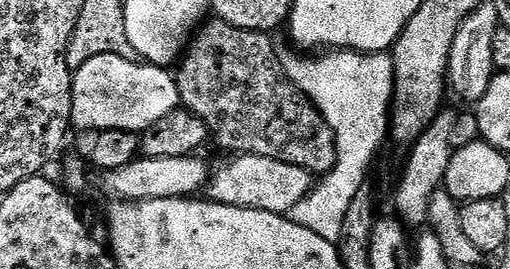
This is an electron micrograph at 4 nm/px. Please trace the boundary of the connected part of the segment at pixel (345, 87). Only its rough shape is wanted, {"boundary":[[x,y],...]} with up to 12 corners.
{"boundary":[[395,58],[279,62],[335,133],[337,163],[285,214],[338,243],[389,137]]}

